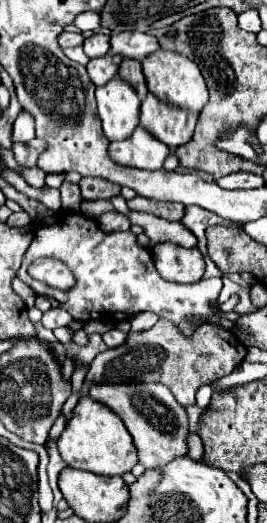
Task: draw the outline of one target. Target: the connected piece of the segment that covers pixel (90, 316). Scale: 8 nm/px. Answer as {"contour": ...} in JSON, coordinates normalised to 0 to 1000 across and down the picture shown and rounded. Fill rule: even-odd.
{"contour":[[[228,407],[210,428],[146,430],[64,526],[139,564],[184,572],[199,587],[236,587],[243,595],[258,595],[281,614],[326,618],[371,610],[453,618],[498,610],[528,595],[573,595],[596,606],[648,614],[670,637],[700,644],[715,644],[768,610],[813,602],[798,579],[813,576],[828,556],[820,530],[753,533],[700,545],[610,533],[581,514],[566,480],[551,488],[551,476],[513,465],[491,442],[393,446],[363,434],[348,419],[311,415],[303,407]],[[169,491],[221,495],[266,514],[266,522],[281,526],[281,549],[266,549],[266,556],[199,556],[199,549],[139,541],[139,533],[116,533],[116,526],[101,526],[101,511],[116,511],[116,503],[131,503],[139,495]]]}

